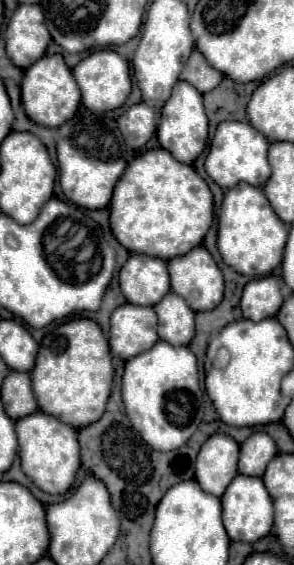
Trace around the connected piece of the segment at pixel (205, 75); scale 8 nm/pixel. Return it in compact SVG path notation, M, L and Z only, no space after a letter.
M193 50L191 58L187 60L187 64L181 72L181 80L193 84L199 92L209 92L223 80L223 74L217 72L215 68L209 68L209 64L201 56L201 52Z

